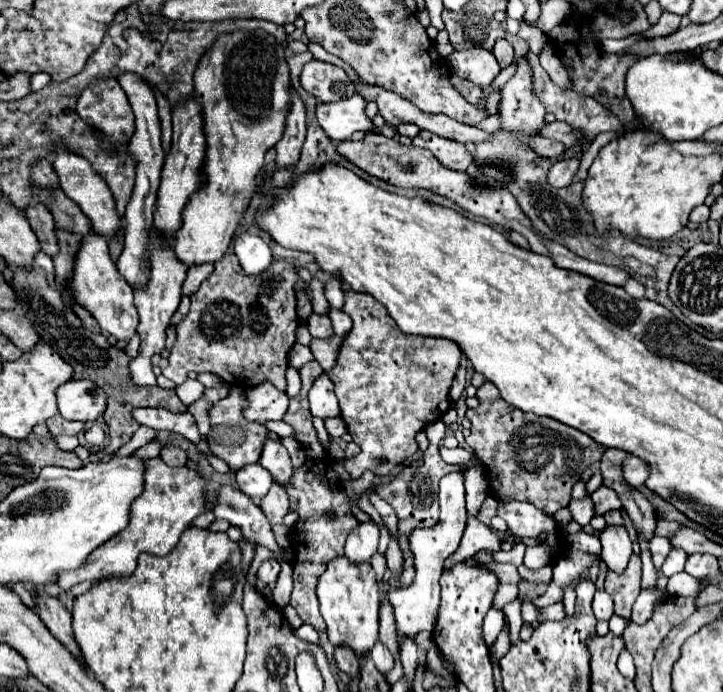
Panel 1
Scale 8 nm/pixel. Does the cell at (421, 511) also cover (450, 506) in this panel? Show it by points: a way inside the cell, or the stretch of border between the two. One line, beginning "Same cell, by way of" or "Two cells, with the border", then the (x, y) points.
Two cells, with the border (410, 537), (416, 528), (433, 528), (439, 523), (440, 505), (437, 494), (440, 489), (439, 483), (441, 480)

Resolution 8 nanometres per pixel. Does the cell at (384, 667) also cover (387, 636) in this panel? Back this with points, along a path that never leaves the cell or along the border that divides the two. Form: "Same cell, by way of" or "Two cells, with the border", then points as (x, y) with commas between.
Two cells, with the border (379, 642), (383, 643), (383, 645), (385, 645), (385, 647), (387, 647), (387, 649), (389, 649), (389, 651), (395, 655)

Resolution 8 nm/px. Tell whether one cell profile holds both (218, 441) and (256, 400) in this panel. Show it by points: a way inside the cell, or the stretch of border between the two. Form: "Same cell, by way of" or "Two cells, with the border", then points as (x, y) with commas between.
Two cells, with the border (245, 389), (246, 402), (244, 402), (243, 415), (249, 421), (256, 421), (260, 424), (266, 424)

